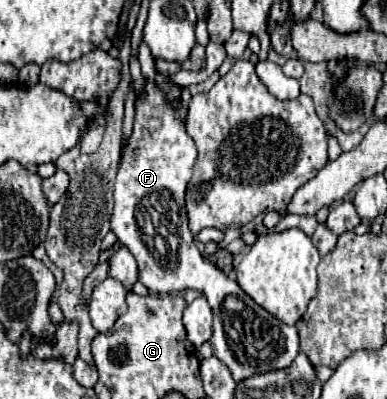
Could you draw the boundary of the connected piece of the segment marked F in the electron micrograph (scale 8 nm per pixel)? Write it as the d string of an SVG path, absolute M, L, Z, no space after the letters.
M146 81L146 97L136 101L134 133L128 145L124 147L120 169L116 175L112 231L116 233L118 241L124 247L128 247L128 251L136 257L138 269L140 269L140 281L150 289L150 293L164 295L172 291L196 289L208 299L208 305L214 311L214 327L212 327L212 337L210 337L212 351L230 369L236 381L248 379L252 375L284 369L298 355L296 327L284 325L280 319L276 319L266 309L262 309L258 303L254 303L254 299L248 297L234 279L230 279L218 265L208 261L194 245L194 235L188 229L188 217L184 209L184 191L186 191L186 185L192 177L192 169L196 163L196 145L184 129L184 113L186 113L184 107L174 109L172 105L168 105L160 89L152 81Z

